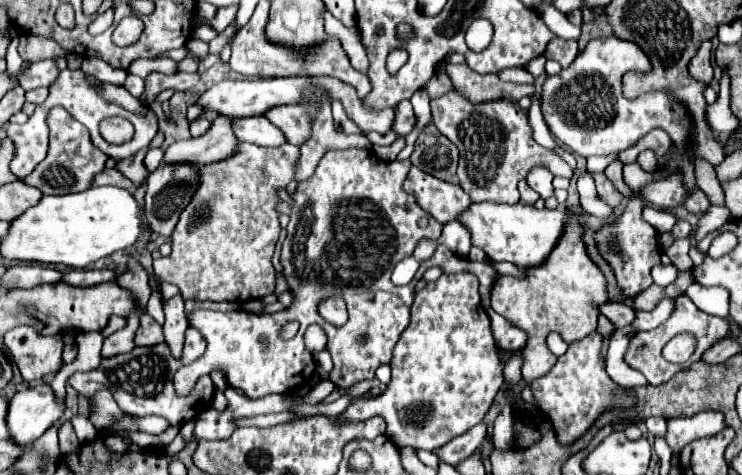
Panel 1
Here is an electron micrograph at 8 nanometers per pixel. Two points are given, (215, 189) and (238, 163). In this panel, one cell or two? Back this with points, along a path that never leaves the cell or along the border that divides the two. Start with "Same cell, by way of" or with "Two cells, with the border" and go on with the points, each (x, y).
Same cell, by way of (228, 177)

